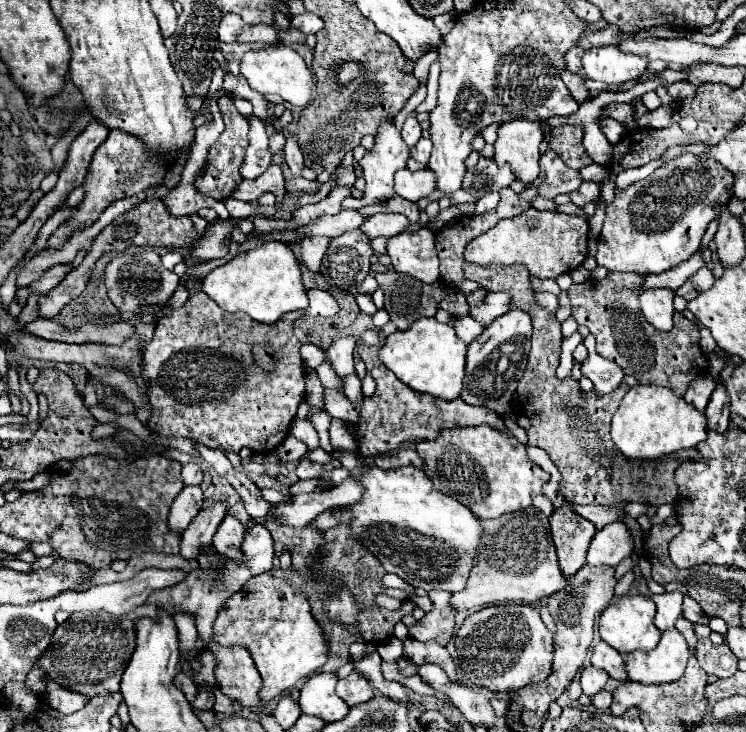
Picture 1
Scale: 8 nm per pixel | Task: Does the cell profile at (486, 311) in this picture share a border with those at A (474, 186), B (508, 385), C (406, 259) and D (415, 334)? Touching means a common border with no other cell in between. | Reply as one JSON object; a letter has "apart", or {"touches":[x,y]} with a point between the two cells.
{"A":"apart","B":{"touches":[498,316]},"C":"apart","D":"apart"}

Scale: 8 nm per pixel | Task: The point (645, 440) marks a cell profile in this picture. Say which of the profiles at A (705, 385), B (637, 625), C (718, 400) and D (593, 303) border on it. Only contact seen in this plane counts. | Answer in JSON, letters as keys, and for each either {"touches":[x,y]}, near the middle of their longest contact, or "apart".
{"A":{"touches":[691,405]},"B":"apart","C":{"touches":[705,420]},"D":{"touches":[663,386]}}

